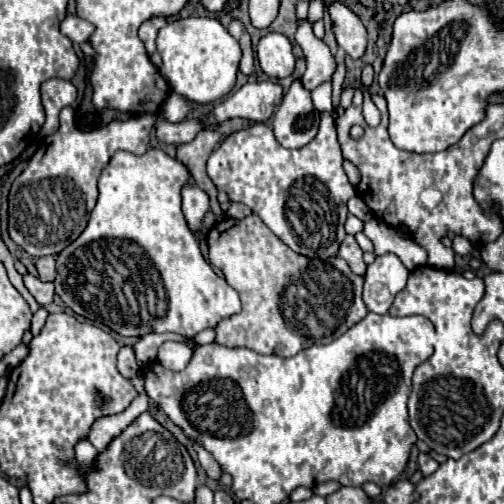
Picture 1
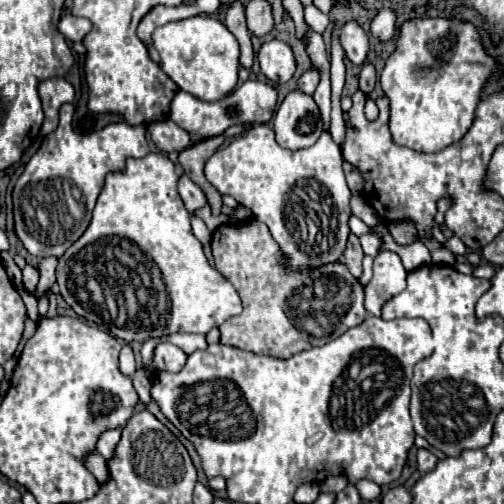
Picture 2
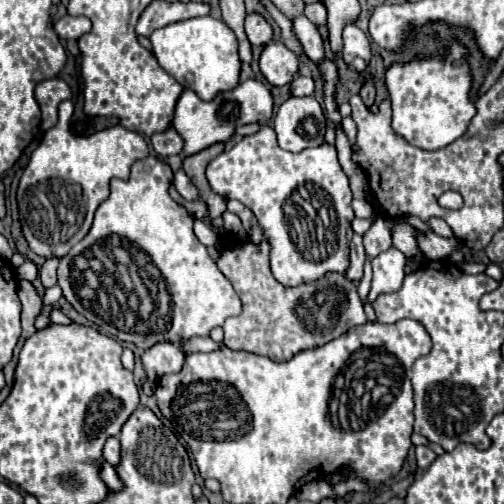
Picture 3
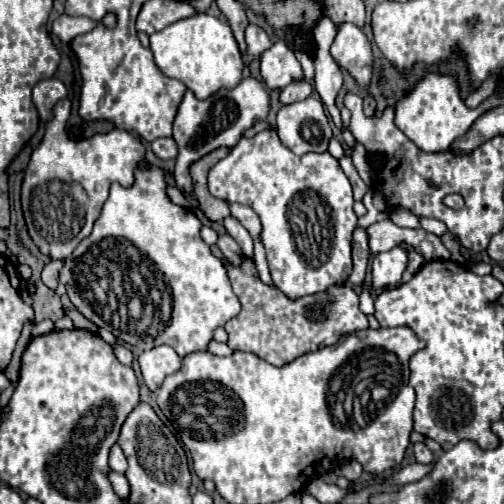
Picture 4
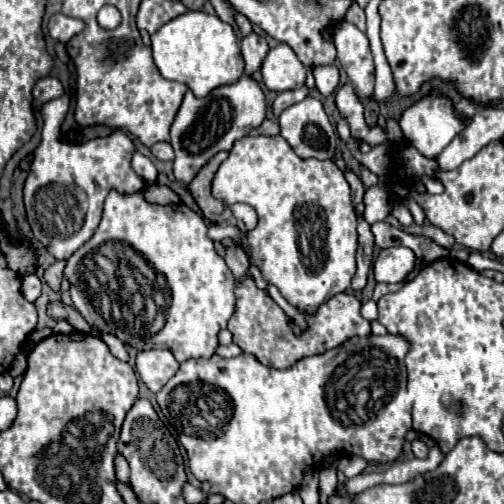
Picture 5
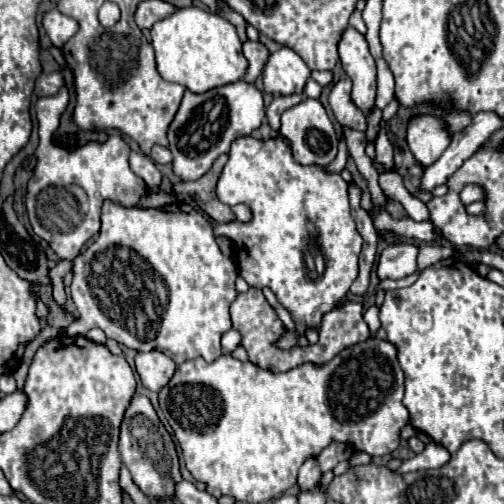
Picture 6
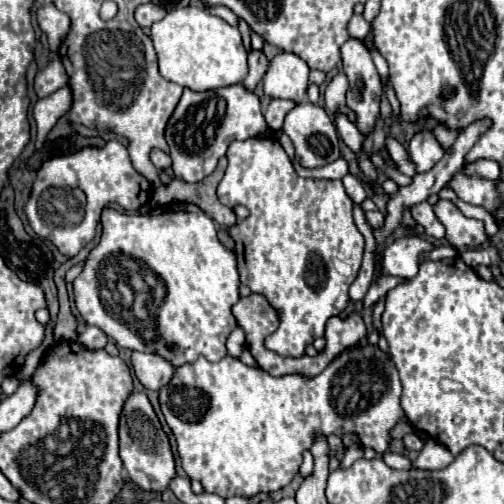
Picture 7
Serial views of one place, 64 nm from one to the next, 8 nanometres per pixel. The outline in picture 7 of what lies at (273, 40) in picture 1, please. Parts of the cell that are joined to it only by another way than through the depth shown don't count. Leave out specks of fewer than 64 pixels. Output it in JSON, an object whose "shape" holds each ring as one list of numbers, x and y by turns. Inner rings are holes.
{"shape":[[280,52,268,66,262,80,264,94,270,98,284,98,296,104,306,100,308,64,290,52]]}

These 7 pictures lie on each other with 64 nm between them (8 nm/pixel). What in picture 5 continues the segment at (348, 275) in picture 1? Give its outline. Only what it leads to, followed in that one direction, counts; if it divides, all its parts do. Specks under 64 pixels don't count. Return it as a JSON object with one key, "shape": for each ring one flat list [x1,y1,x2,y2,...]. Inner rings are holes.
{"shape":[[244,276,244,284,236,286,236,310,228,322,228,330,234,334,234,344,238,344,246,354,252,354,264,366,286,370,306,356,324,354,332,348,342,346,354,336,360,338,370,334,370,322,360,314,360,300,346,292,336,294,326,304,322,304,316,316,306,316,306,322,310,324,310,330,302,332,302,336,296,338,292,332,294,322,264,290,256,288,250,276]]}

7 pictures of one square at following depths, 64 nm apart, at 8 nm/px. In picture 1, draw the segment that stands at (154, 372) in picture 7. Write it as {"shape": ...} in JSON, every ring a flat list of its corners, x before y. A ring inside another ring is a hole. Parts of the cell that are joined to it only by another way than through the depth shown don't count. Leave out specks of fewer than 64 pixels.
{"shape":[[164,342,158,348,158,362,172,370,172,372,180,372,186,368,186,364,192,358,192,348,188,344,180,344,180,342]]}

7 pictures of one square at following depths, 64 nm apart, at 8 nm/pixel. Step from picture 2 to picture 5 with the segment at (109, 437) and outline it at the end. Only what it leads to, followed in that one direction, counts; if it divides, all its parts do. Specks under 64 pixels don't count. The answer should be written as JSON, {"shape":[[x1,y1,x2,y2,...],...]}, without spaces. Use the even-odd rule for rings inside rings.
{"shape":[[122,454,116,456,116,476,118,476,120,482,130,486,130,470,128,470,128,462,126,462,126,458]]}

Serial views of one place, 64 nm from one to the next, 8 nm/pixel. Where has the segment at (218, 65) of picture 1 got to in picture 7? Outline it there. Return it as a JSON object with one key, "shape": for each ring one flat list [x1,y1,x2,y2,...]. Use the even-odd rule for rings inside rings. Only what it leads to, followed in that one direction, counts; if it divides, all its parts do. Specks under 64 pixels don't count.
{"shape":[[202,5,176,8,168,12,164,20,152,24,150,36,158,52,160,74,166,80,172,80,190,90,204,92,232,84,242,84,244,76,248,74,246,48,242,46,238,28,210,14]]}

